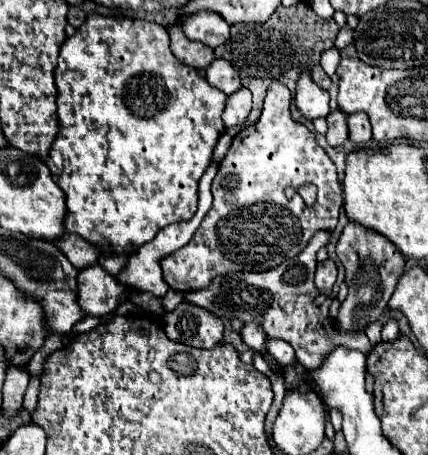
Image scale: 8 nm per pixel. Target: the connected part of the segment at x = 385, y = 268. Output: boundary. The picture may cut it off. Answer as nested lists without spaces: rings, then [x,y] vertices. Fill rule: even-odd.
[[[358,222],[346,224],[336,246],[336,254],[346,268],[348,284],[348,298],[342,302],[336,322],[344,332],[366,330],[368,324],[376,322],[384,314],[398,278],[404,274],[406,258],[396,250],[396,246],[392,246],[392,242],[388,242],[388,238],[360,226]]]

